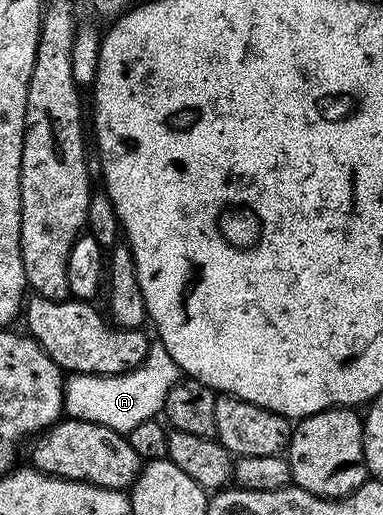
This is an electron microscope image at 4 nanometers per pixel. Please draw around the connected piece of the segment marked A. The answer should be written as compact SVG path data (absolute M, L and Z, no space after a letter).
M159 340L148 348L142 366L124 375L97 376L95 373L71 373L65 379L64 411L75 420L104 425L127 435L142 422L155 419L164 409L166 396L182 378L180 367Z

